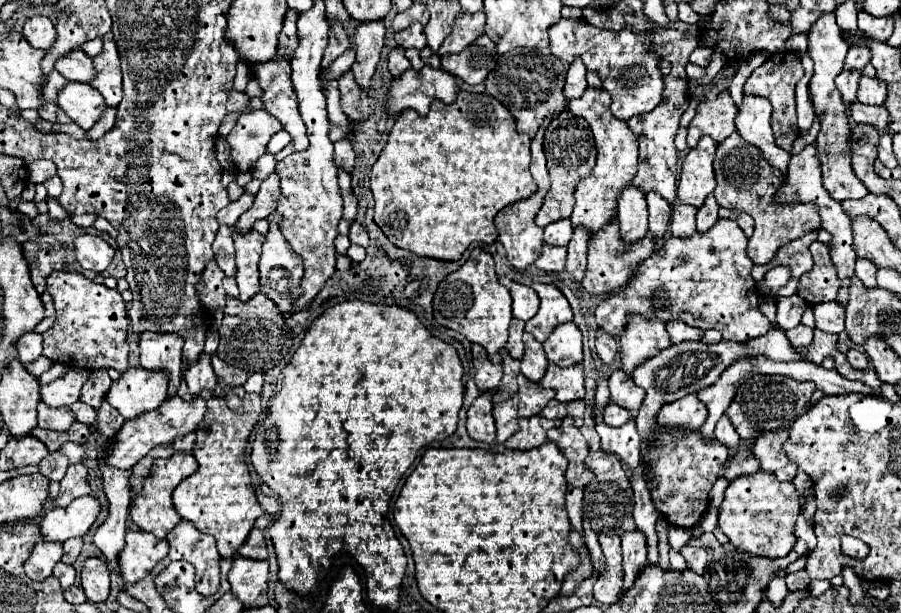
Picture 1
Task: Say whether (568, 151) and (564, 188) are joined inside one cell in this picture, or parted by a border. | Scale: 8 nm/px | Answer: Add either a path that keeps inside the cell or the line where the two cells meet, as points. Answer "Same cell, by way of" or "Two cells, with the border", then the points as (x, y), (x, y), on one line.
Same cell, by way of (571, 184)

